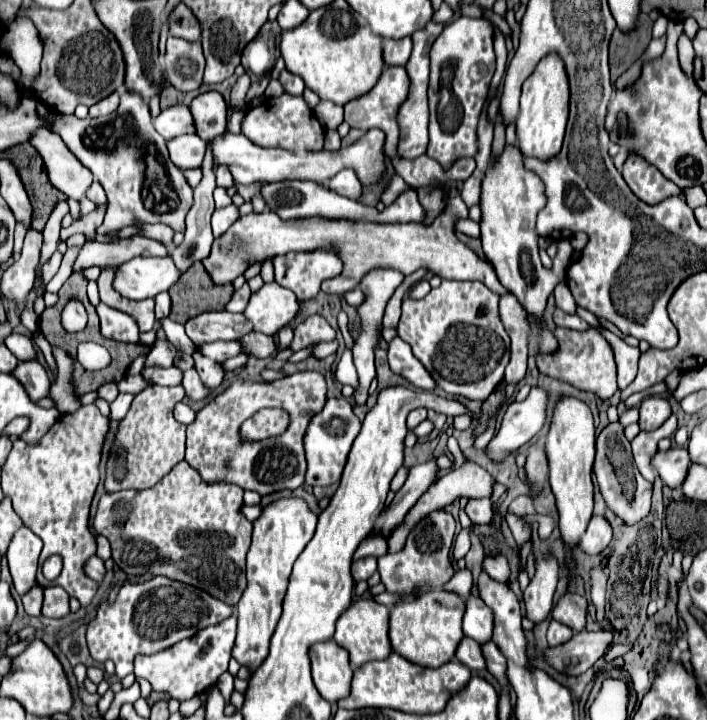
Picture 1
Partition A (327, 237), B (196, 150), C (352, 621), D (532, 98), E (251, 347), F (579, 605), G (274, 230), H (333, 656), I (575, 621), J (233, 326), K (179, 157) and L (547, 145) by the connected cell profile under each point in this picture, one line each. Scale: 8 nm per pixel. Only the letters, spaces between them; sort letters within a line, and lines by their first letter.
A G
B K
C
D L
E
F I
H
J

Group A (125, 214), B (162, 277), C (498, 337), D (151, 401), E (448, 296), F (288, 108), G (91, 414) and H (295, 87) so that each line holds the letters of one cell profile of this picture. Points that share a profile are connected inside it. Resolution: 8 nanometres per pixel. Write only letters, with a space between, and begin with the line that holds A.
A
B
C E
D
F
G
H

